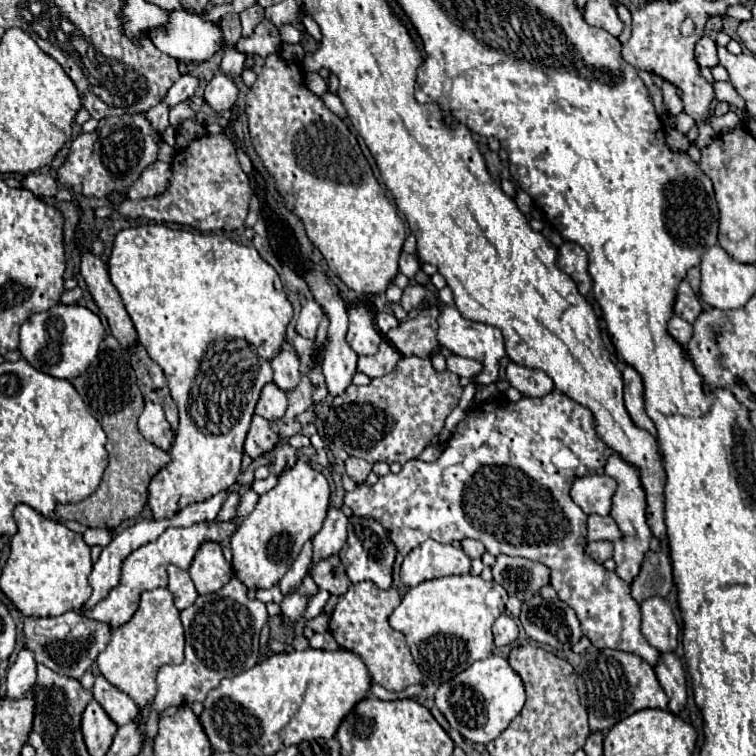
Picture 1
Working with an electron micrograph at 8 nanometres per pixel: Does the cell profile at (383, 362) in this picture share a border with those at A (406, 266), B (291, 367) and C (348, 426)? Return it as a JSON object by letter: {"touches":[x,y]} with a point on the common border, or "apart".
{"A":"apart","B":"apart","C":{"touches":[389,371]}}

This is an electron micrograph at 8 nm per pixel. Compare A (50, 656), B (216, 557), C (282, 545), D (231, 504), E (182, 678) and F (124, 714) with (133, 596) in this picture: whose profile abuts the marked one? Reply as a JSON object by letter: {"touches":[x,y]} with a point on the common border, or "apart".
{"A":{"touches":[95,620]},"B":{"touches":[199,547]},"C":{"touches":[232,534]},"D":{"touches":[221,520]},"E":"apart","F":"apart"}

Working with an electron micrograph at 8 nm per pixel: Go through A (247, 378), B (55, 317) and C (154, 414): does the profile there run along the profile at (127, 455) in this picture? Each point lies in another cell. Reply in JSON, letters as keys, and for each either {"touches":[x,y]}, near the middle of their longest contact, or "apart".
{"A":{"touches":[155,474]},"B":{"touches":[89,365]},"C":{"touches":[144,436]}}

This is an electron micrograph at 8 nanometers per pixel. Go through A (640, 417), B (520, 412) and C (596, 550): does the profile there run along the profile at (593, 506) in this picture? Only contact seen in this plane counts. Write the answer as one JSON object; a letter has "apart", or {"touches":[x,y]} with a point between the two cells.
{"A":"apart","B":{"touches":[571,497]},"C":"apart"}

